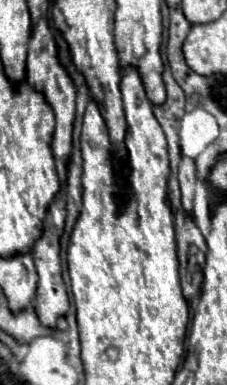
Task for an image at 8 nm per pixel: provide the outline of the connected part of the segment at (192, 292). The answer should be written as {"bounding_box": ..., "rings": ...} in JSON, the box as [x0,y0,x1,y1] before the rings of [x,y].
{"bounding_box":[176,212,206,302],"rings":[[[176,212],[176,242],[180,260],[180,280],[182,292],[188,302],[200,296],[200,286],[204,280],[204,258],[206,246],[194,220],[182,212]]]}

